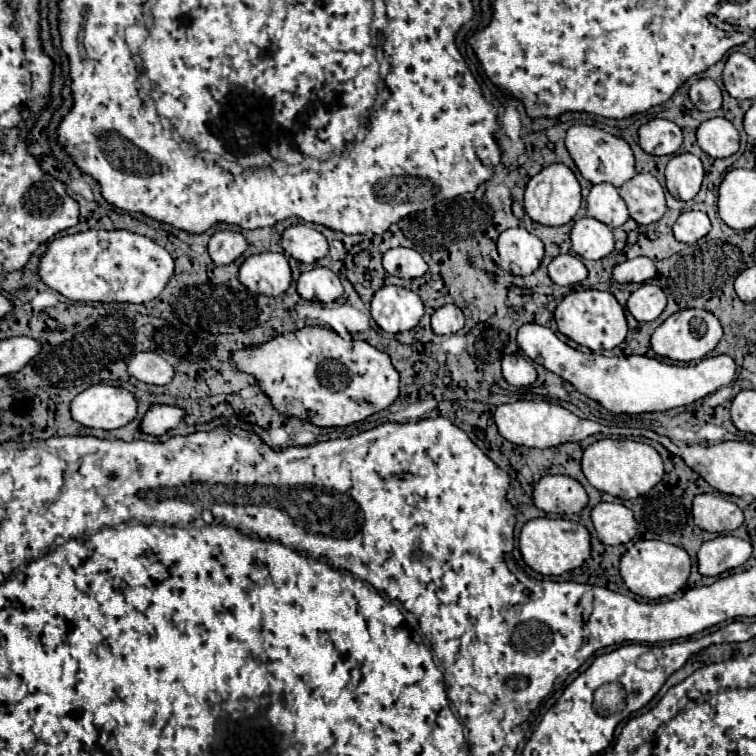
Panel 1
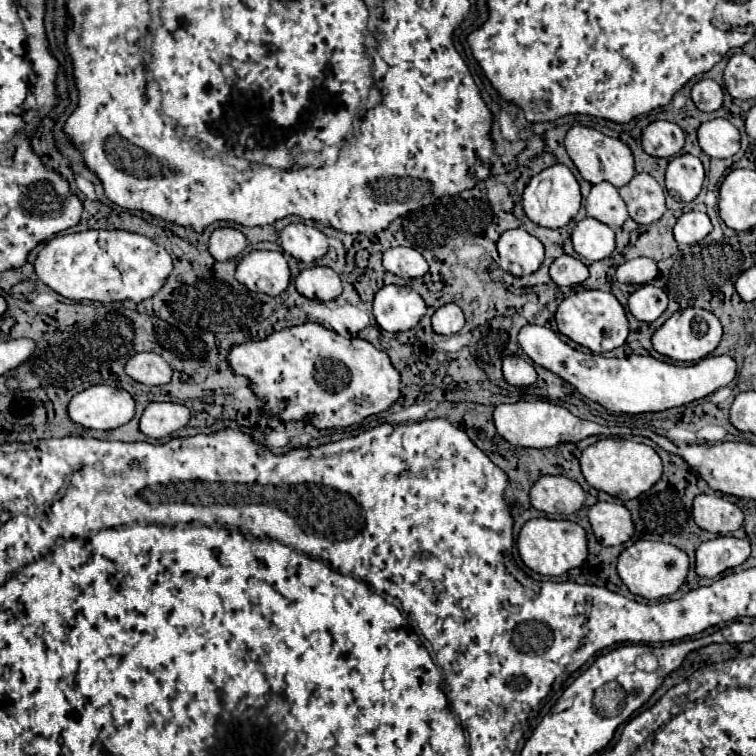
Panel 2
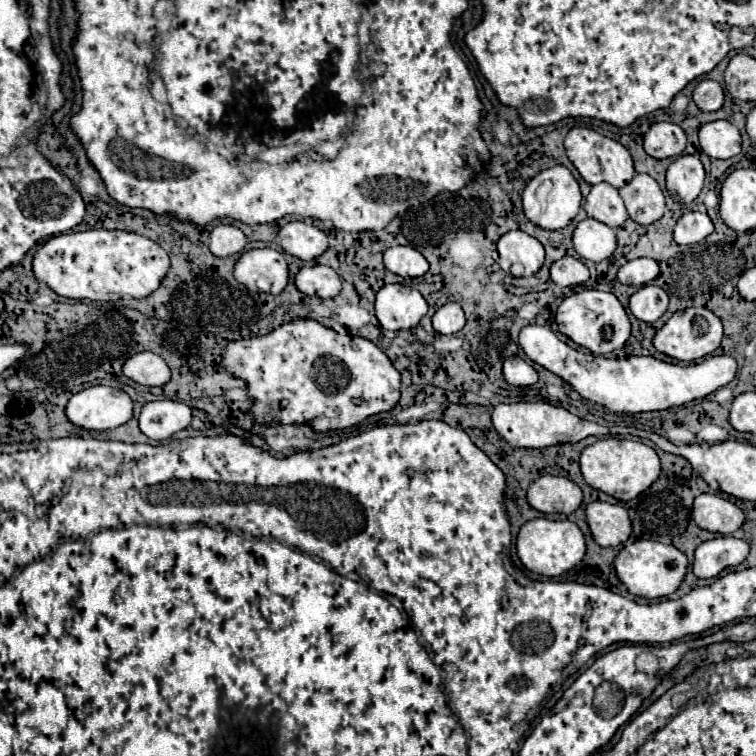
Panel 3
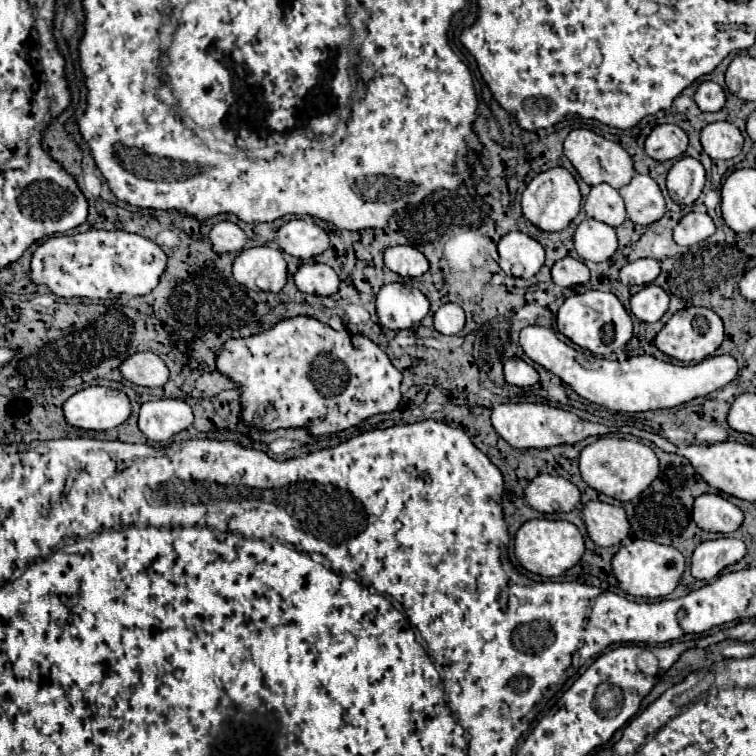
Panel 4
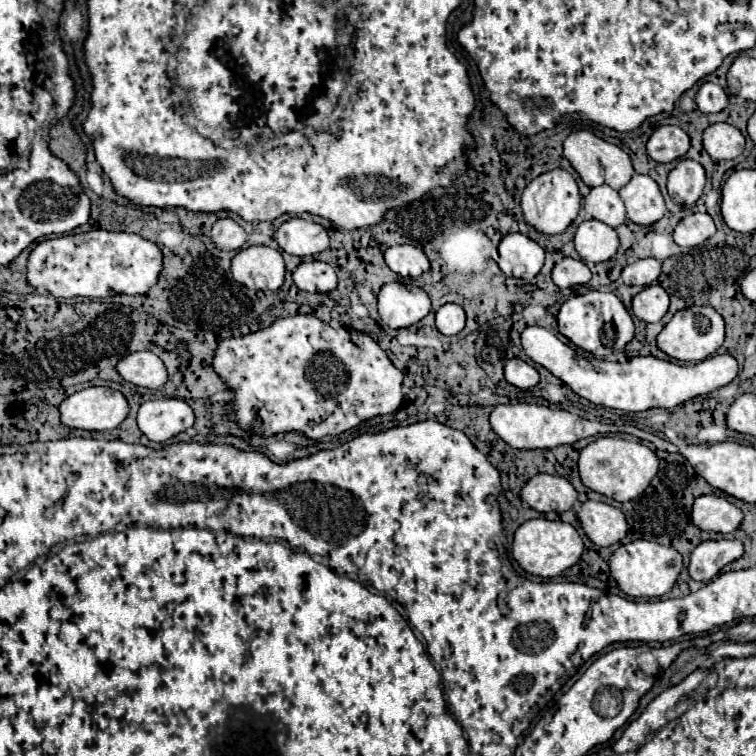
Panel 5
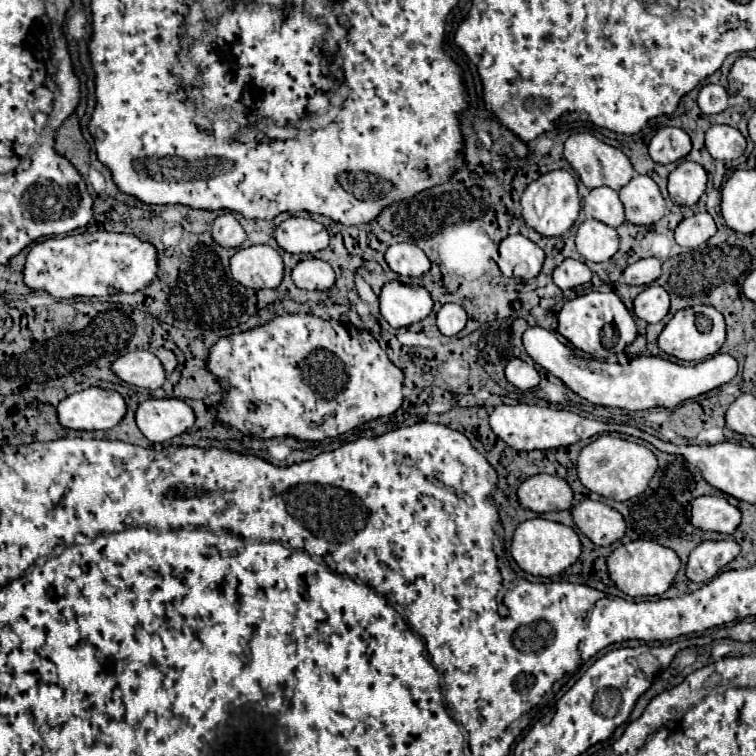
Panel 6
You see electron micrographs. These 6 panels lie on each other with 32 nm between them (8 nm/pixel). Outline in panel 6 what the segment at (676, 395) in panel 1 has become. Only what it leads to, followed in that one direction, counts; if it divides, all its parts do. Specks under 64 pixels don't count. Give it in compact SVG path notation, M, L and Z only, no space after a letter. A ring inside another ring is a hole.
M540 326L528 328L522 336L522 342L530 358L550 374L560 378L572 392L576 392L592 404L624 410L648 410L654 406L674 408L688 398L706 394L730 382L738 372L738 364L730 354L716 354L690 366L682 366L656 356L640 356L628 364L610 364L594 358L580 358L572 348L564 346L550 330L544 330Z

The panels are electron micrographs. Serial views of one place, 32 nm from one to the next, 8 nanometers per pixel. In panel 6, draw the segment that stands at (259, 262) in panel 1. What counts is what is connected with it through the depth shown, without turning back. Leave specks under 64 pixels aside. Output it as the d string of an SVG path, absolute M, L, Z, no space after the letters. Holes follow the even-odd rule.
M254 244L240 248L230 258L232 278L246 288L276 288L284 276L284 264L272 246Z

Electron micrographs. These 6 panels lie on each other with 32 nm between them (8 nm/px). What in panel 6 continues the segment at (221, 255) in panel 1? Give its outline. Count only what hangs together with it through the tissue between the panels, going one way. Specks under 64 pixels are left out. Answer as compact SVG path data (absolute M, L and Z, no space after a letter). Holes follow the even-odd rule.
M226 212L212 222L212 238L220 246L232 248L232 246L240 246L246 240L246 232L240 226L240 222L230 212Z

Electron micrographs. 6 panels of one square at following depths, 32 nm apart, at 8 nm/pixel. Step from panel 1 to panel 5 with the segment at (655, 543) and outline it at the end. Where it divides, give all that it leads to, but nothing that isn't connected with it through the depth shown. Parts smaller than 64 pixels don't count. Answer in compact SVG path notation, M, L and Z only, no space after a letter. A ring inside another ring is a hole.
M634 540L630 544L622 544L610 558L610 574L618 582L618 588L628 596L662 596L672 590L680 570L682 570L682 556L668 546L648 540Z

